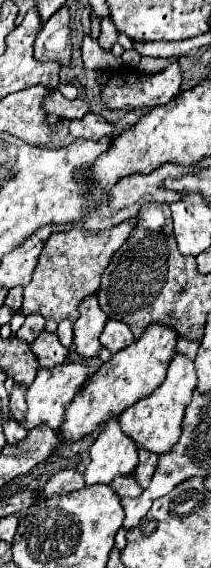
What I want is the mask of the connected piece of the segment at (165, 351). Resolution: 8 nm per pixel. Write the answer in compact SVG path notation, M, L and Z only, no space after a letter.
M149 326L149 330L143 330L139 340L113 354L111 360L85 382L81 392L77 392L77 398L73 398L65 410L65 422L59 428L59 432L63 432L63 440L79 440L81 436L93 432L99 424L107 422L109 416L121 414L139 398L149 396L151 390L165 380L167 366L175 356L175 344L177 334L173 334L169 326Z

